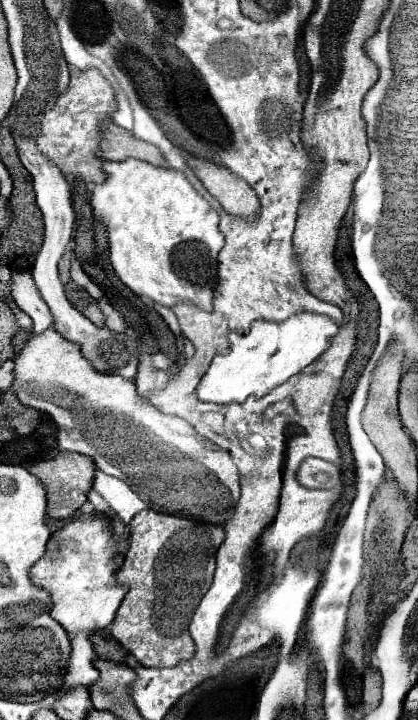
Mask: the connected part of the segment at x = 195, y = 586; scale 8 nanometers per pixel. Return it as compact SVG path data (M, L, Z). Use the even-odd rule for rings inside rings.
M153 508L133 516L129 548L117 572L119 584L125 584L129 590L111 624L111 634L145 668L177 666L195 656L189 622L213 582L215 554L223 538L221 526L161 514Z

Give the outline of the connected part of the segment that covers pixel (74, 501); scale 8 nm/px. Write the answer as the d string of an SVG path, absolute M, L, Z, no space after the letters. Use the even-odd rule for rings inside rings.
M59 452L57 458L37 462L29 470L47 486L47 516L65 520L65 518L71 518L87 502L87 494L93 488L93 476L97 468L93 464L93 458L85 454Z

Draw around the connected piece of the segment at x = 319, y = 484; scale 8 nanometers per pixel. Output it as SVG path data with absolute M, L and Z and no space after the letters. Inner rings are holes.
M307 458L297 472L297 480L305 488L335 488L341 484L341 470L327 460Z

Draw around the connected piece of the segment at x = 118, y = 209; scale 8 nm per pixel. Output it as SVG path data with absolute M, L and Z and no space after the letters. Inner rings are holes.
M129 158L123 162L107 162L103 170L109 178L103 184L93 186L91 206L95 218L103 220L109 232L111 266L123 284L129 286L137 296L149 298L161 306L175 306L179 302L193 304L201 310L213 310L213 290L217 278L217 256L223 248L223 234L219 232L219 214L211 204L191 186L187 176L179 170L157 168L149 162Z

